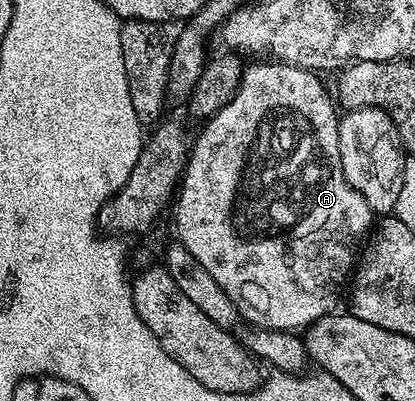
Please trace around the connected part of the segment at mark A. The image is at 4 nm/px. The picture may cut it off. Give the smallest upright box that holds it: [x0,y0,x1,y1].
[174,60,374,332]

